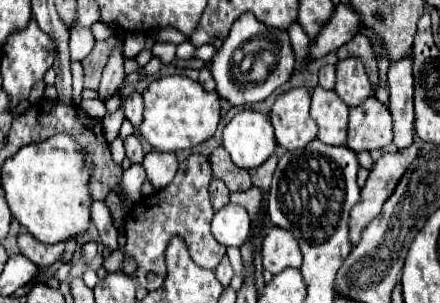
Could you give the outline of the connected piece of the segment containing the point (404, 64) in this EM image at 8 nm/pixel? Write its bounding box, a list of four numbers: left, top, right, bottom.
[389,59,413,149]

